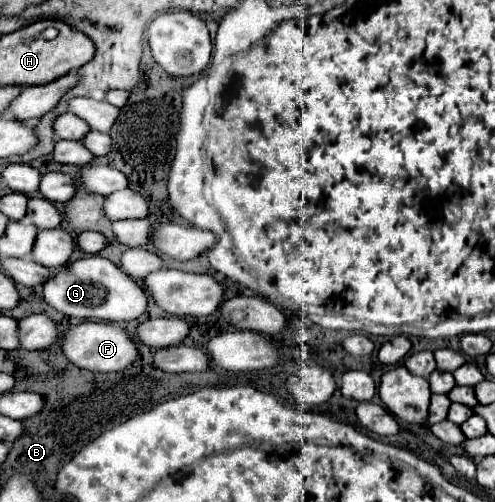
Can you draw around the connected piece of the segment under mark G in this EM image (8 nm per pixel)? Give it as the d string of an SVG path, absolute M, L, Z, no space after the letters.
M100 255L78 259L58 271L48 283L44 283L44 301L68 317L98 321L132 321L144 315L148 307L144 289L110 259Z

